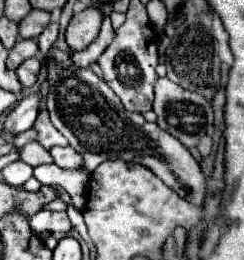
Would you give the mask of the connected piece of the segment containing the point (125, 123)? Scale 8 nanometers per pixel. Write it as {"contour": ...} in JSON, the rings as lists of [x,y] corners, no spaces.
{"contour":[[[52,47],[50,53],[42,59],[48,71],[48,95],[46,107],[50,113],[52,125],[66,135],[70,145],[84,157],[84,169],[70,171],[57,165],[44,164],[34,169],[34,177],[42,185],[58,185],[66,189],[72,197],[72,205],[76,211],[84,211],[86,205],[86,191],[88,191],[88,175],[98,167],[102,161],[108,159],[122,159],[146,165],[160,177],[170,189],[174,189],[190,203],[202,205],[204,191],[206,191],[206,177],[200,171],[198,161],[190,155],[182,143],[172,137],[168,131],[162,131],[156,123],[148,123],[140,113],[132,113],[122,107],[120,99],[110,91],[104,79],[100,79],[92,69],[82,69],[72,61],[68,51]]]}

